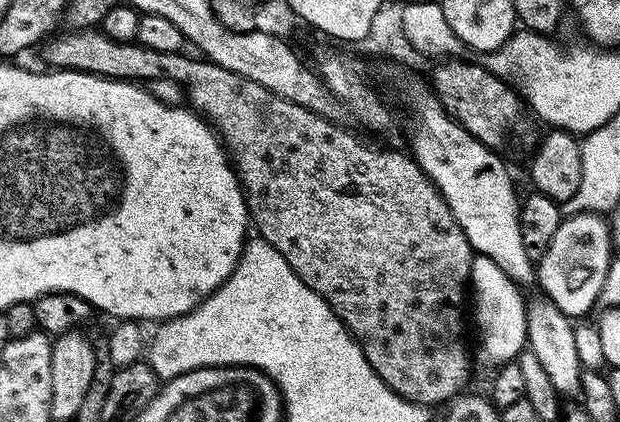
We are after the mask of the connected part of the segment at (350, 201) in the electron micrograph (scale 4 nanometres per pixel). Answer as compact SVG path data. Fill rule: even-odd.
M69 30L63 36L58 36L59 34L54 34L49 37L41 45L40 51L42 51L42 60L47 69L50 70L65 70L68 72L87 72L93 76L105 76L108 80L128 80L131 82L149 82L151 80L171 80L177 84L181 84L182 91L184 93L185 99L188 101L189 107L193 111L197 112L199 116L205 118L210 127L218 133L223 148L226 149L229 157L230 163L233 164L235 172L238 173L238 183L242 186L242 194L246 198L246 210L248 213L249 223L252 225L261 239L267 240L273 248L280 250L280 258L284 258L284 262L288 262L288 266L293 272L295 272L300 278L300 282L304 282L309 286L312 291L316 294L320 294L324 299L326 299L326 304L330 309L338 315L340 322L349 331L350 335L354 337L354 341L360 346L360 350L364 354L364 358L368 358L368 366L372 366L372 370L376 370L378 377L384 381L385 384L389 386L393 392L400 394L405 400L410 400L414 404L424 404L427 406L435 406L434 404L445 405L447 402L453 401L455 397L463 391L462 388L466 384L466 379L470 376L470 352L466 349L466 344L462 341L462 335L466 332L466 324L462 321L462 303L467 303L468 300L468 281L470 278L470 267L473 264L475 258L475 251L470 247L468 238L464 234L464 230L460 230L460 222L456 222L456 218L452 214L452 210L448 206L448 202L442 197L438 192L438 188L433 182L430 181L426 176L426 171L419 166L417 160L414 159L413 155L407 154L405 151L402 152L385 152L382 148L373 148L370 144L365 144L358 136L353 136L346 128L341 128L341 123L335 122L333 120L326 120L320 114L316 114L312 110L308 110L304 106L296 106L296 102L288 102L284 98L280 98L276 94L272 94L272 90L268 90L264 86L260 86L260 82L252 82L252 78L244 78L240 74L232 74L232 70L224 70L219 64L212 64L209 60L205 58L197 58L198 60L193 60L192 57L186 56L185 51L181 52L161 52L160 50L152 50L148 46L139 44L137 42L116 42L114 38L108 38L108 34L104 34L101 30Z

